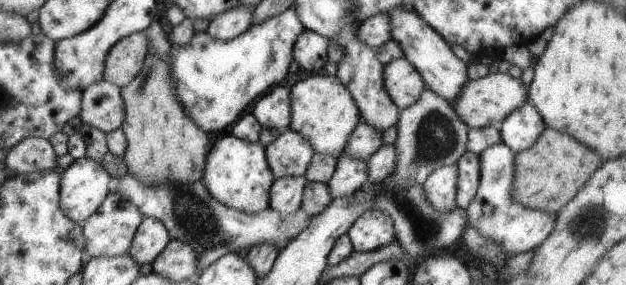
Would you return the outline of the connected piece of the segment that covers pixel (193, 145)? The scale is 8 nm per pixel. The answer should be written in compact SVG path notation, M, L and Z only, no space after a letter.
M156 20L145 34L148 45L142 71L121 89L125 101L125 120L121 130L127 139L124 167L146 185L159 185L164 181L198 181L204 173L210 136L196 125L194 118L189 118L174 93L171 74L173 44L164 32L164 25Z

